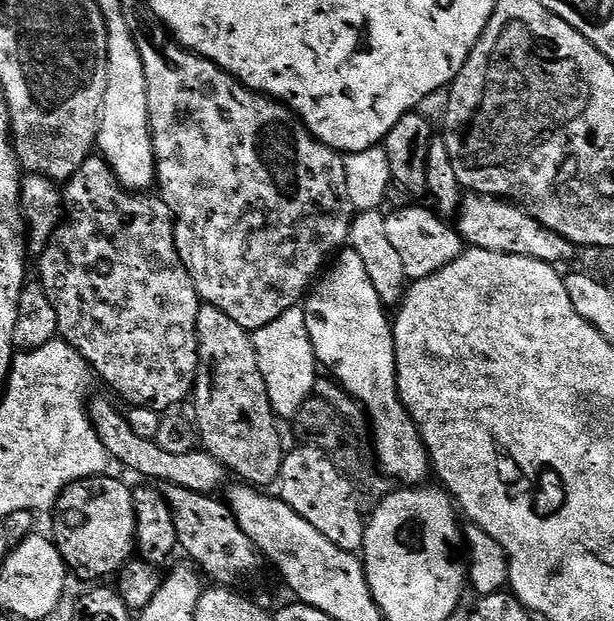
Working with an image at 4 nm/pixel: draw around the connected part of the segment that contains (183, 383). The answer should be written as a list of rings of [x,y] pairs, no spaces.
[[[94,153],[83,161],[83,165],[79,165],[79,169],[75,169],[70,179],[64,180],[63,219],[64,222],[46,245],[45,252],[39,256],[39,263],[41,263],[39,281],[47,297],[51,297],[51,305],[55,305],[58,336],[71,344],[89,362],[94,376],[100,382],[102,379],[114,391],[112,392],[114,396],[122,395],[127,402],[134,403],[137,407],[158,407],[158,412],[161,413],[176,408],[173,406],[183,402],[184,399],[186,402],[192,396],[193,385],[197,382],[197,366],[199,365],[197,318],[203,304],[177,252],[177,242],[173,236],[173,214],[167,209],[167,205],[156,194],[130,191],[119,182],[109,162],[101,158],[100,154]]]

